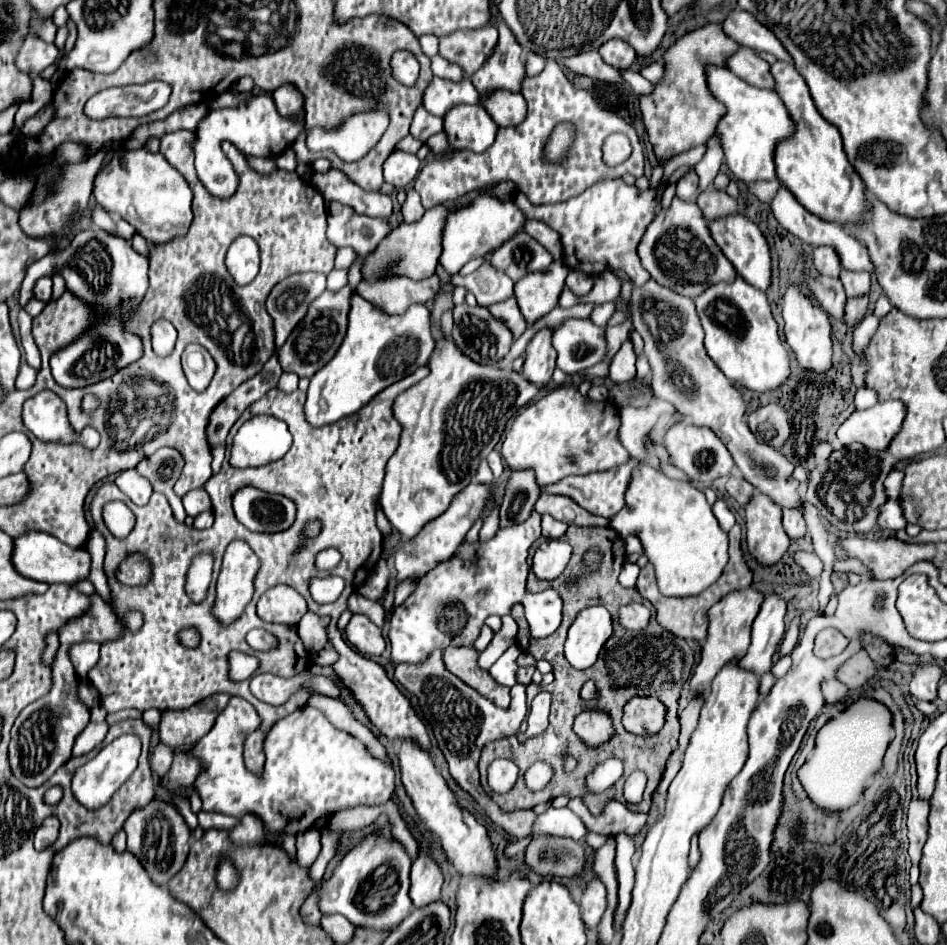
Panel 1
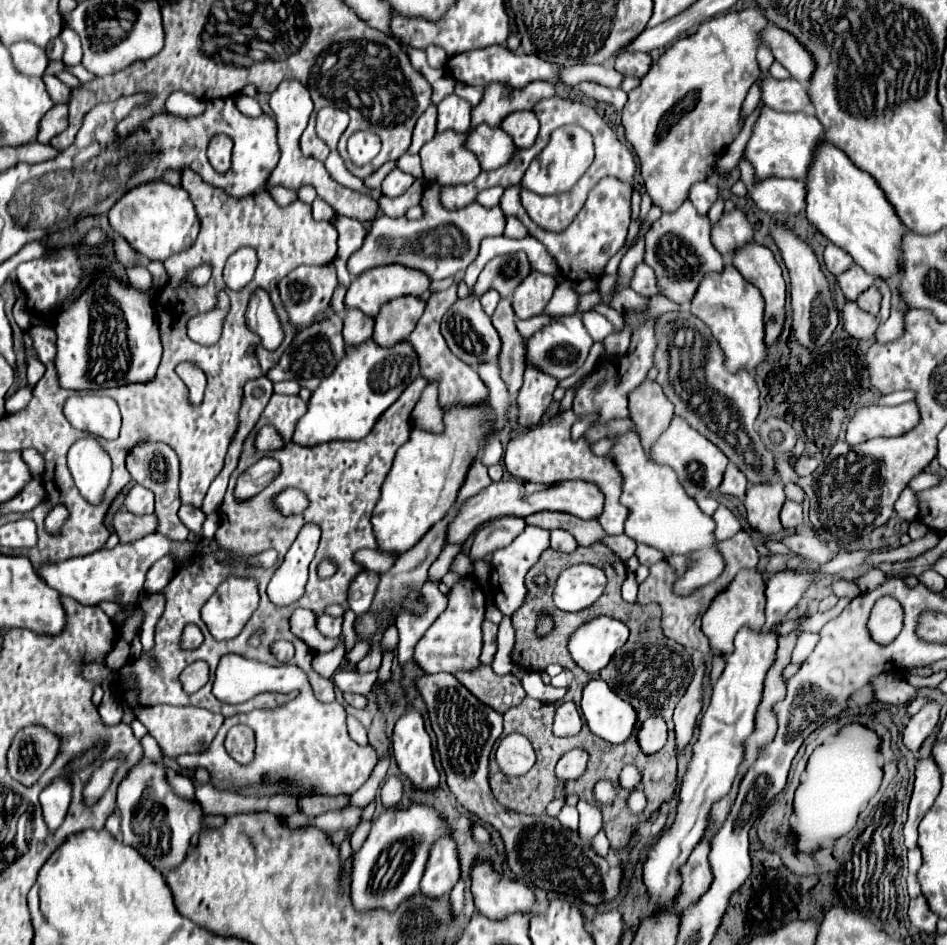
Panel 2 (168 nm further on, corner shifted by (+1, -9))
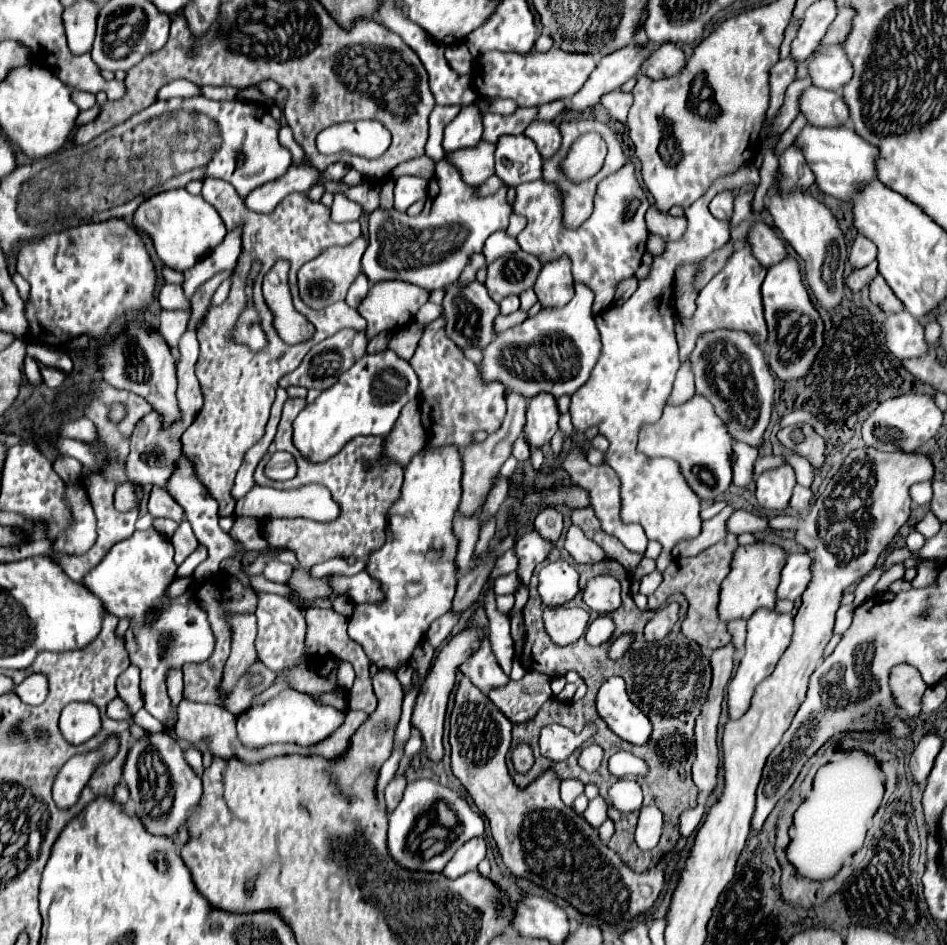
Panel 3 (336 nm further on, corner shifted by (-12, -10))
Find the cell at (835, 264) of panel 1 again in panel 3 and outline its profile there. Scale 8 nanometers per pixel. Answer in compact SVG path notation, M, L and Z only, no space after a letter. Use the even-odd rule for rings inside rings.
M859 234L851 246L849 262L853 264L853 268L863 268L873 260L877 260L877 246L869 238Z

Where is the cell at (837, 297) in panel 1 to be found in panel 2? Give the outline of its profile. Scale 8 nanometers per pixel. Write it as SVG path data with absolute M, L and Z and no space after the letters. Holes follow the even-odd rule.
M846 301L844 309L842 309L842 329L856 339L866 339L866 341L874 341L874 331L878 327L878 317L874 315L866 315L864 311L860 311L856 307L856 303Z

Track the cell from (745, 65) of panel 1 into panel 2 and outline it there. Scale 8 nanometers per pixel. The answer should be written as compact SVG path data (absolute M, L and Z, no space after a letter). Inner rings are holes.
M770 75L760 79L762 103L776 109L776 111L804 111L810 105L806 85L798 83L796 79L778 81Z

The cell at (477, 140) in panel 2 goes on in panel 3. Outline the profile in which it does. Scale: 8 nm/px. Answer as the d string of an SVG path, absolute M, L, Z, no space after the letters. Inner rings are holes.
M523 134L521 136L501 136L501 140L497 142L497 150L495 150L495 170L497 170L497 176L509 188L517 188L519 184L541 178L543 158L541 158L539 150L535 148L533 140L529 140L527 136L523 136Z

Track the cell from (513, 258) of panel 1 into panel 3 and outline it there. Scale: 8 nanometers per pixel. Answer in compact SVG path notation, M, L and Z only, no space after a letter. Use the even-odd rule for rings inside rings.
M523 250L499 256L487 266L485 288L499 304L509 294L519 294L531 288L541 272L541 262Z

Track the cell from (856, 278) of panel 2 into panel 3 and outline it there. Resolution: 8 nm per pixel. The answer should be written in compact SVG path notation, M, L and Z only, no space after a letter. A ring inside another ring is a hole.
M877 262L861 268L861 270L853 270L849 276L845 276L845 286L851 292L859 292L861 288L865 288L869 284L869 280L873 280L873 276L877 274Z

